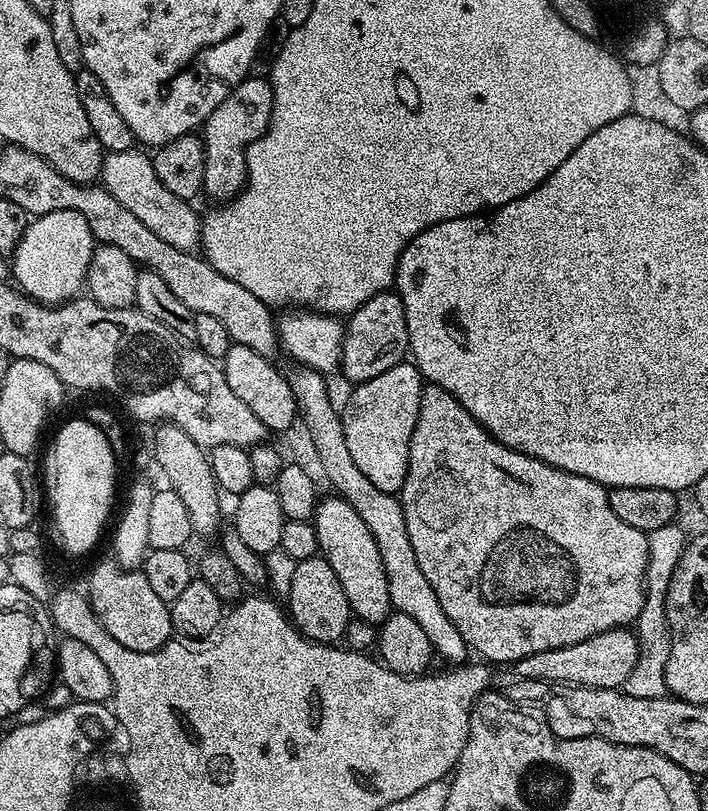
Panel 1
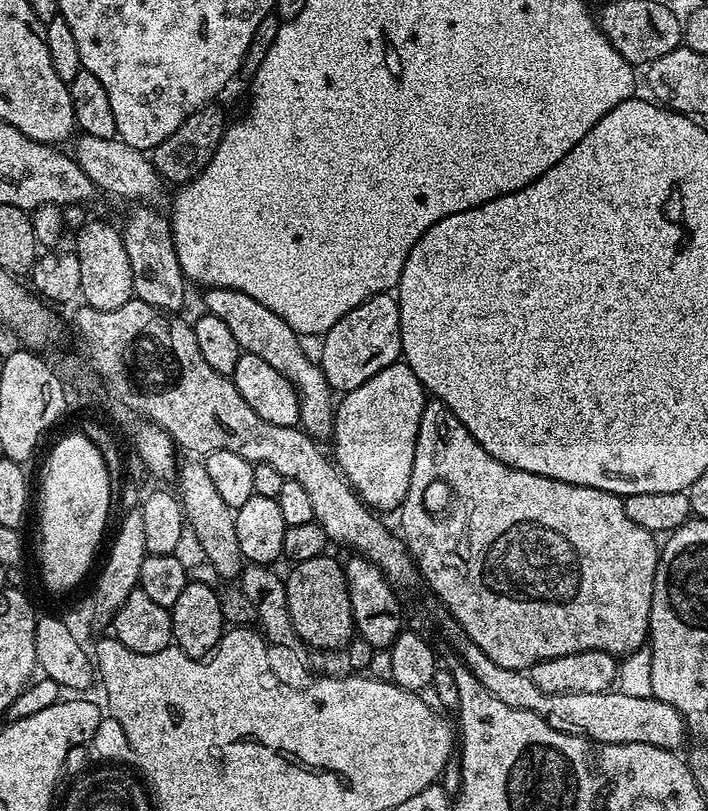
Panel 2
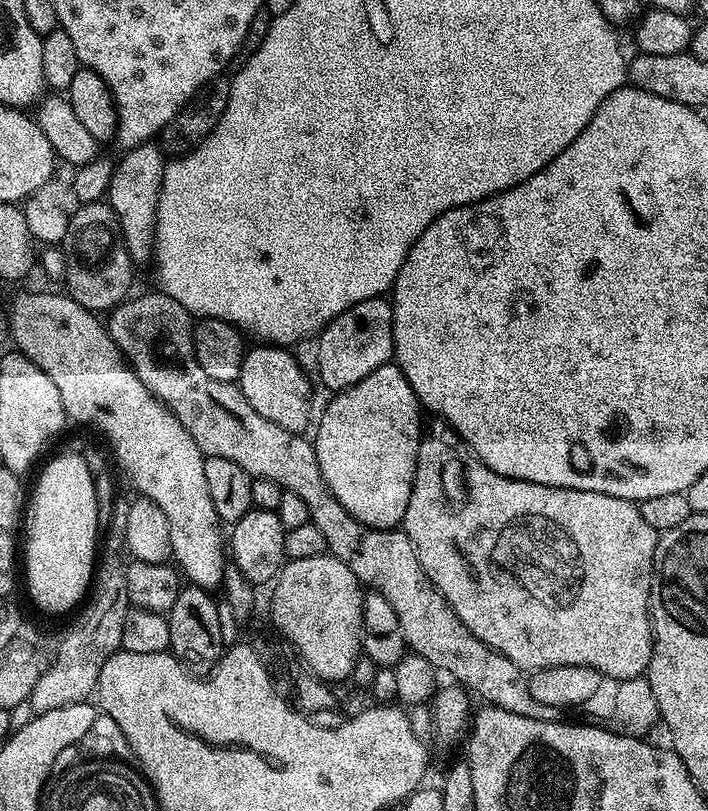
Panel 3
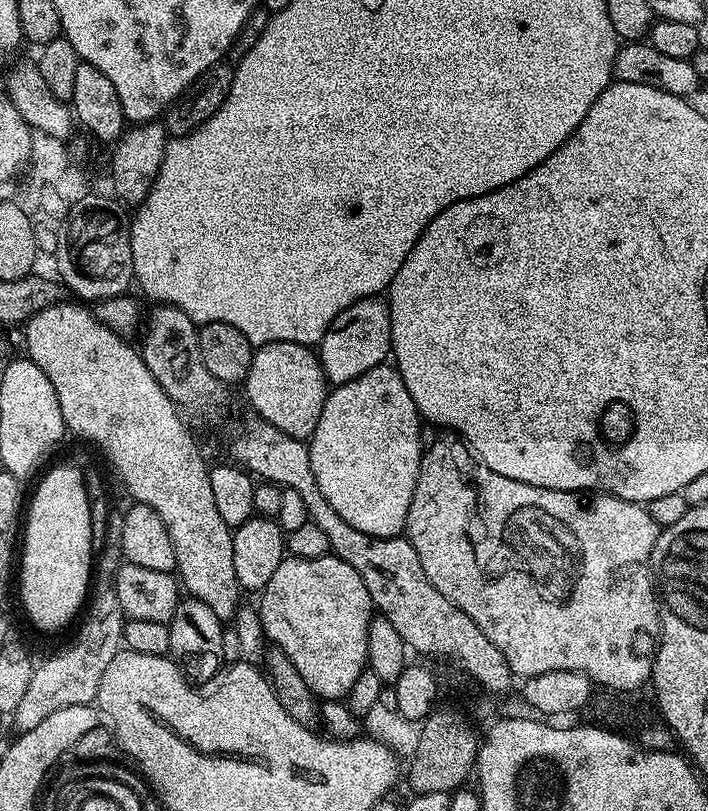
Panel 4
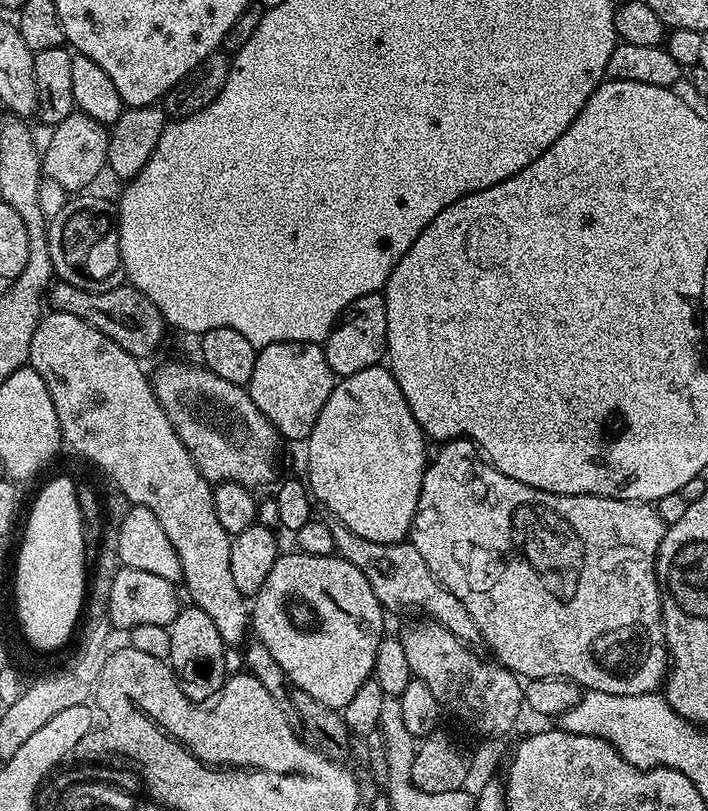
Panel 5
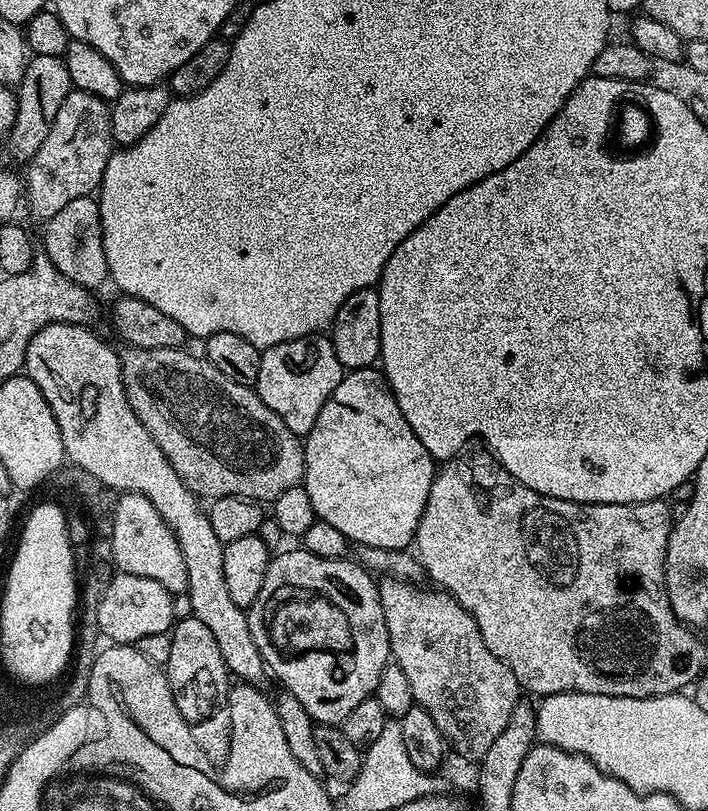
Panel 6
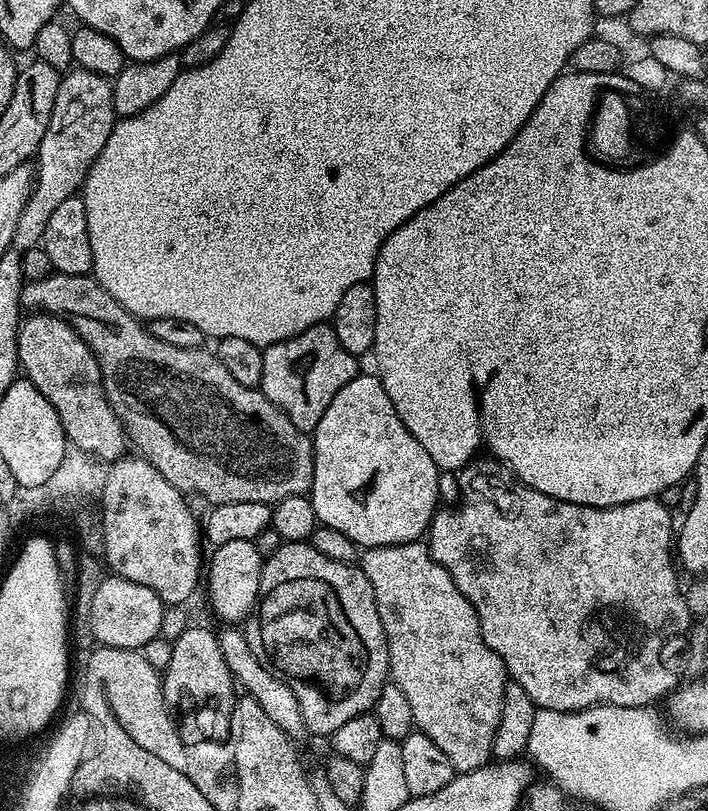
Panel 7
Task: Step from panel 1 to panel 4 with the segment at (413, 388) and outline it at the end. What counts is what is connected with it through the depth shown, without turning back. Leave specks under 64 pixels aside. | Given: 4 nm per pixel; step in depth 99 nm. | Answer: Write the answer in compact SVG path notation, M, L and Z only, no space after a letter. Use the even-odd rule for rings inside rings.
M385 362L374 366L374 370L366 370L358 378L354 378L345 384L337 384L328 393L322 406L322 414L318 418L318 426L314 426L314 434L311 440L307 441L308 453L310 454L310 466L314 470L314 478L318 482L318 490L326 494L326 502L354 526L354 530L362 530L367 536L377 536L380 540L391 540L399 537L404 532L408 521L410 502L414 498L414 486L418 482L418 470L420 469L420 458L422 455L422 443L420 444L420 424L422 417L420 411L414 406L414 398L410 398L410 390L406 390L406 382L402 382L400 371L391 363Z

